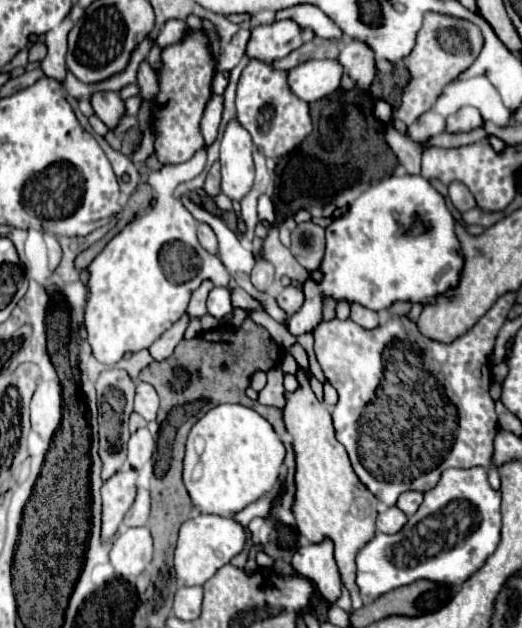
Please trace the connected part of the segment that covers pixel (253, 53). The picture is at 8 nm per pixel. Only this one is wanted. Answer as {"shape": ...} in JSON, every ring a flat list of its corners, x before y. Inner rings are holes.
{"shape":[[273,21,271,25,259,25,251,31,247,55,251,59,273,63,299,45,303,45,303,37,301,27,295,21]]}

